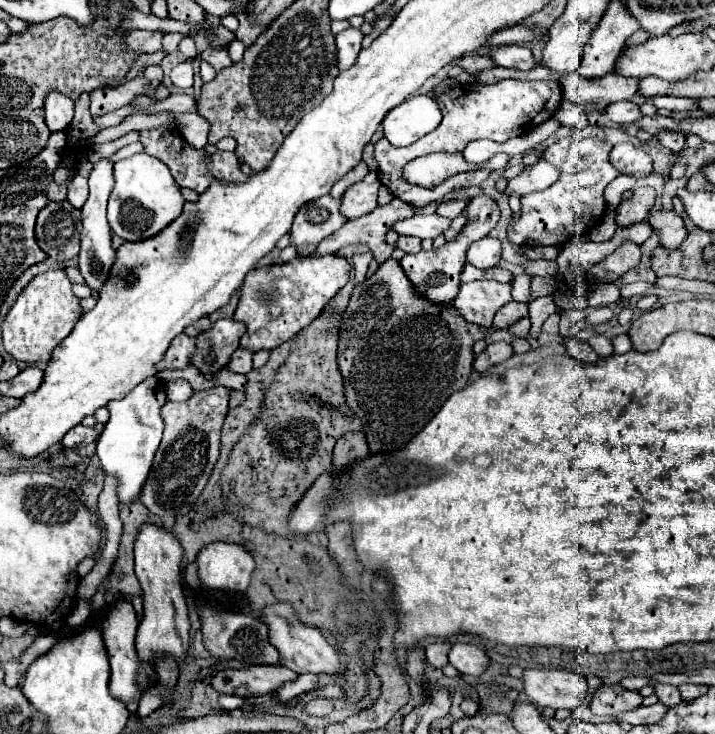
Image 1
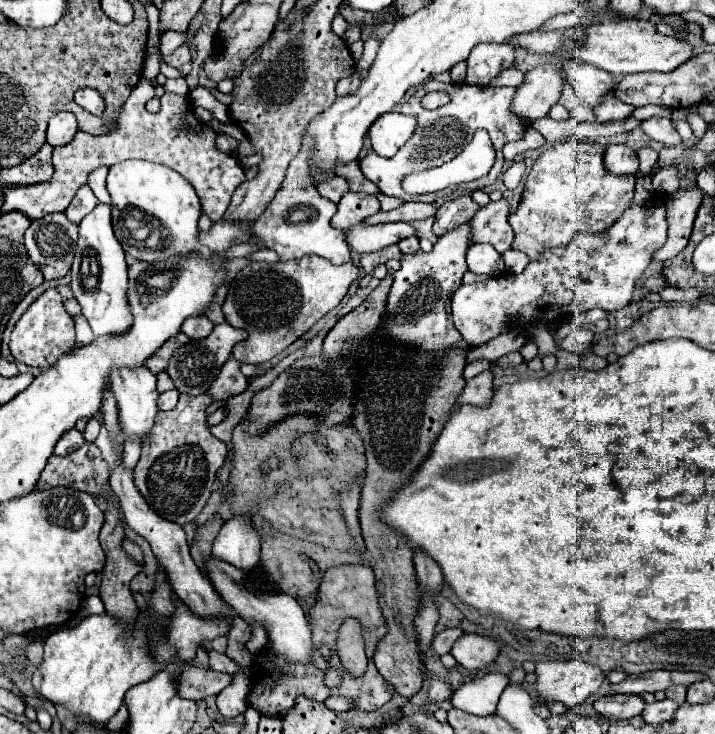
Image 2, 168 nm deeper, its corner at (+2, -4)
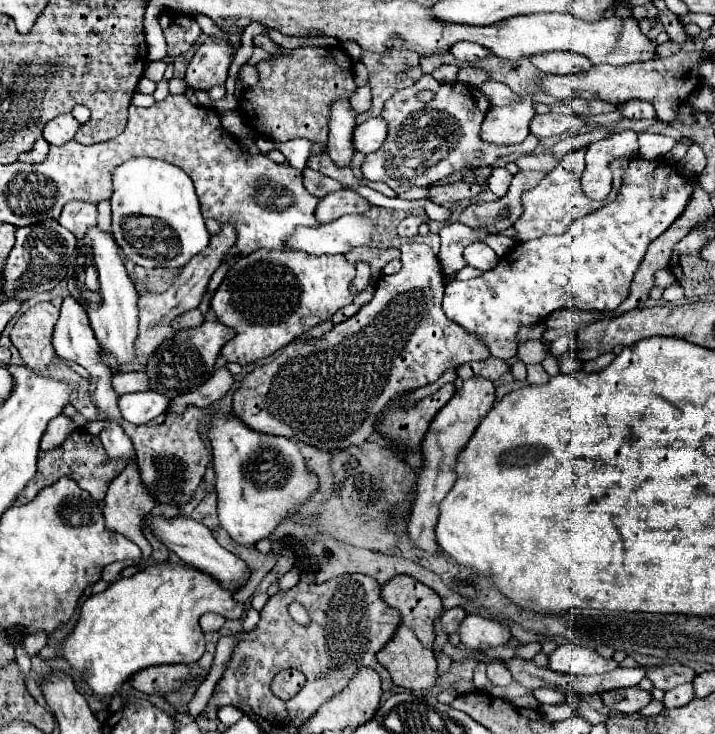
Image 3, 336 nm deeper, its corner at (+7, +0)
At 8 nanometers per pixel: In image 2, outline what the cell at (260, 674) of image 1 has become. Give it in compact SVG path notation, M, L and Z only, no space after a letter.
M189 664L181 668L175 684L179 696L197 702L197 700L205 700L207 696L217 696L225 686L231 684L231 676L215 672L211 668L197 668Z

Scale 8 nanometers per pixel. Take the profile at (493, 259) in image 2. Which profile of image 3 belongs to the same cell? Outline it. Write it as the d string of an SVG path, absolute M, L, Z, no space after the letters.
M474 242L464 250L464 260L468 266L478 268L482 272L488 272L492 268L496 268L496 264L500 262L500 256L484 242Z

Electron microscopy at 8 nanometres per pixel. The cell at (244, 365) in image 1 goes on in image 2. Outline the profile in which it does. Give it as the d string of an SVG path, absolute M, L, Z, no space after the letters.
M229 358L229 360L223 364L219 376L215 378L213 386L209 388L209 396L211 396L213 400L225 402L225 400L241 394L241 392L247 388L249 382L247 382L247 378L241 374L239 366L241 366L241 364L239 364L235 358Z

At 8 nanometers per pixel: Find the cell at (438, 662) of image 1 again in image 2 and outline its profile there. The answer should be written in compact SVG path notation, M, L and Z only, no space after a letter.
M447 628L447 630L439 632L439 634L435 636L435 640L433 640L433 648L435 648L435 652L437 652L439 656L451 652L453 644L457 642L457 638L459 638L461 634L463 634L461 628Z

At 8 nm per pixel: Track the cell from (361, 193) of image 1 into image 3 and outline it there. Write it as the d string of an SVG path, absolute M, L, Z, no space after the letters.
M342 188L338 192L324 196L318 202L316 218L322 224L328 224L328 222L332 222L344 214L364 214L370 208L372 208L372 204L366 198L362 198L358 192L354 192L350 188Z

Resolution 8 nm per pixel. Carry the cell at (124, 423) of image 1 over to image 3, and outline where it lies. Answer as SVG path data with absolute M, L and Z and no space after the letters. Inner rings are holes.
M98 226L88 228L88 232L84 234L82 240L78 240L74 254L70 256L70 264L68 264L68 290L70 296L76 298L88 318L90 318L90 326L94 330L94 336L100 344L100 348L114 356L118 368L114 368L116 372L124 372L122 368L130 362L136 362L136 336L138 336L138 292L124 268L124 262L118 254L118 246L114 244L114 238L100 230ZM94 268L98 274L98 284L100 288L96 292L88 290L84 280L86 280L86 270Z

